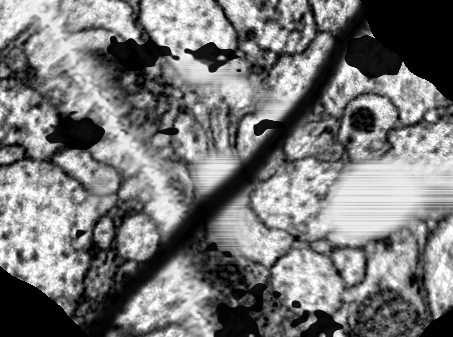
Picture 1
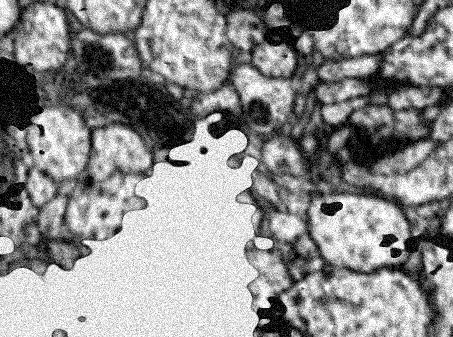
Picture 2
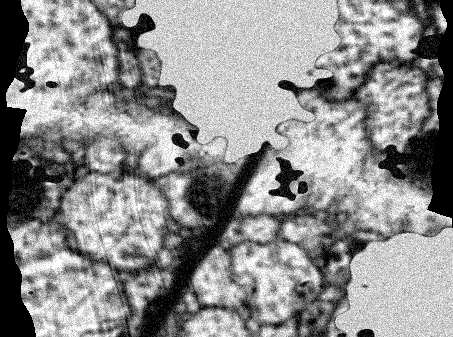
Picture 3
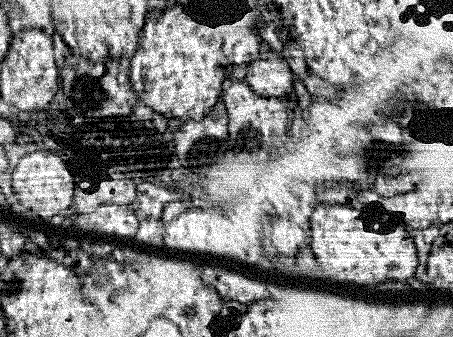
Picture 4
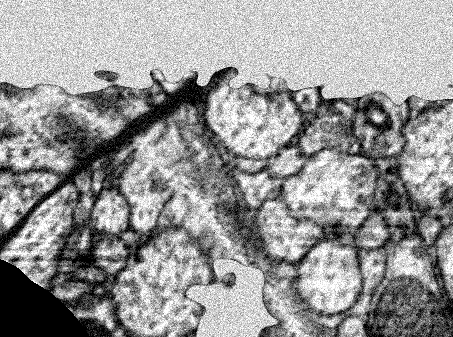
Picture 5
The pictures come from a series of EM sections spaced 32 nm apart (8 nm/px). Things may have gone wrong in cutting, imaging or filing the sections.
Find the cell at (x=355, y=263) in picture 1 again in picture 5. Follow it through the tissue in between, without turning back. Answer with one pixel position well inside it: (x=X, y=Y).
(x=372, y=265)

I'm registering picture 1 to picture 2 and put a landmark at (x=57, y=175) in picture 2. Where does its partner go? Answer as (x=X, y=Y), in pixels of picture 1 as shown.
(x=326, y=261)

